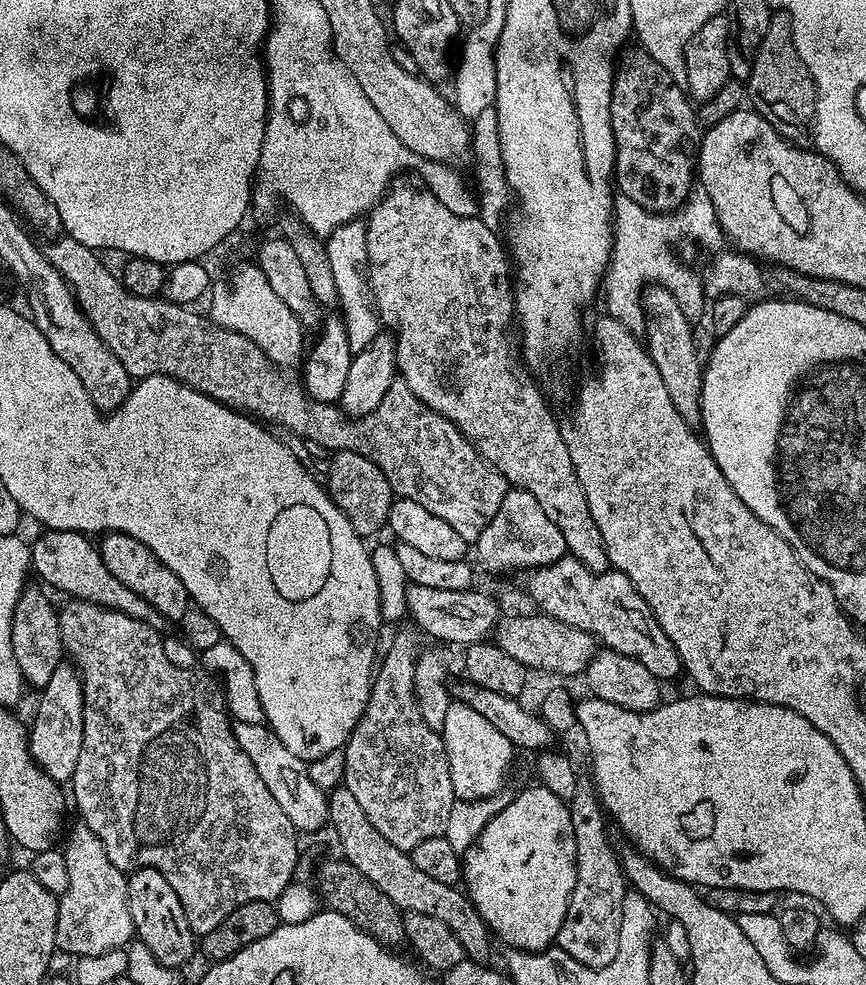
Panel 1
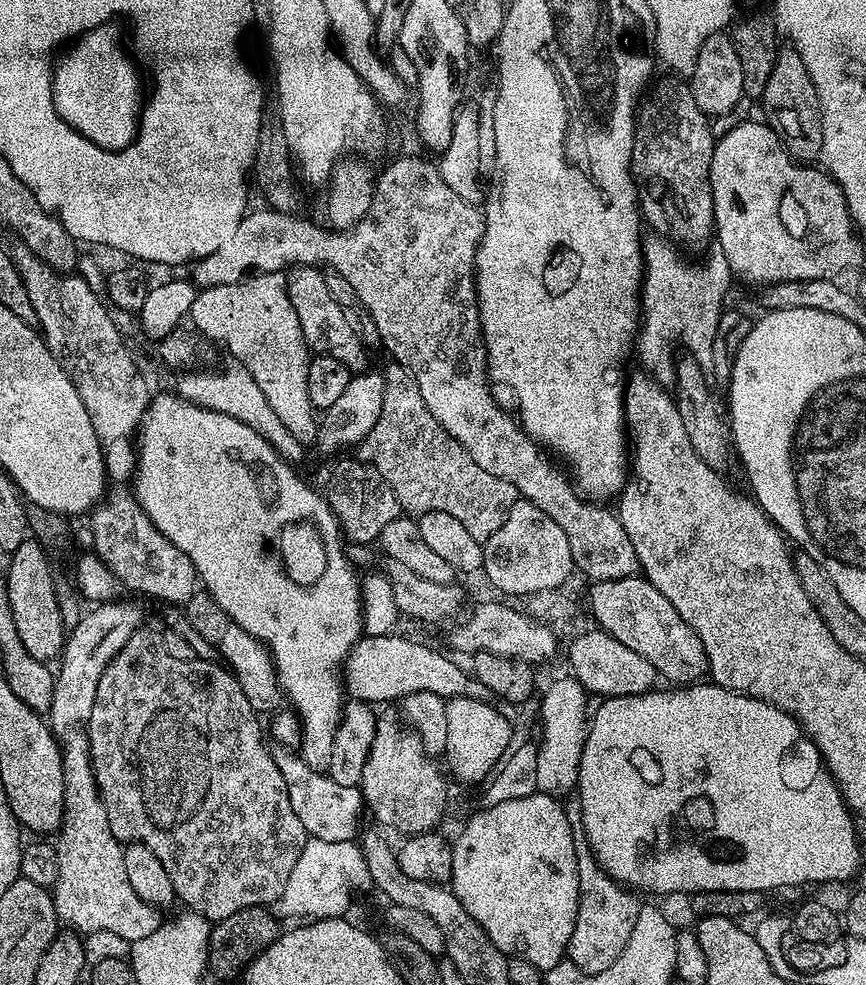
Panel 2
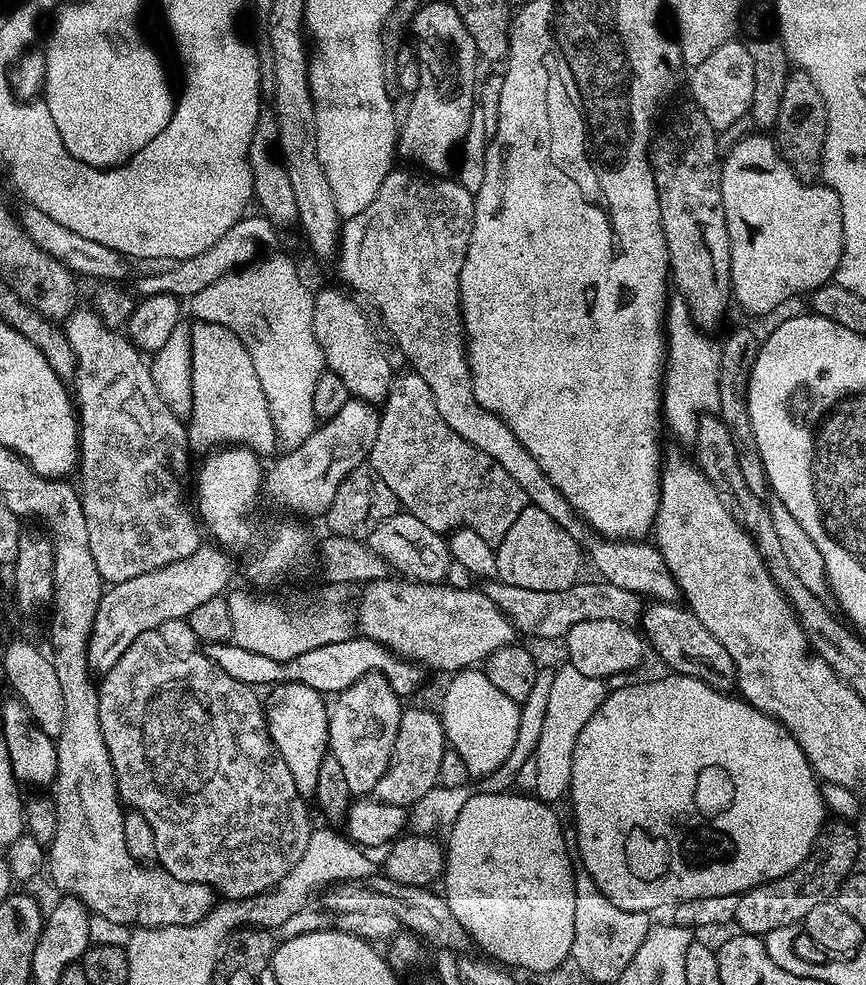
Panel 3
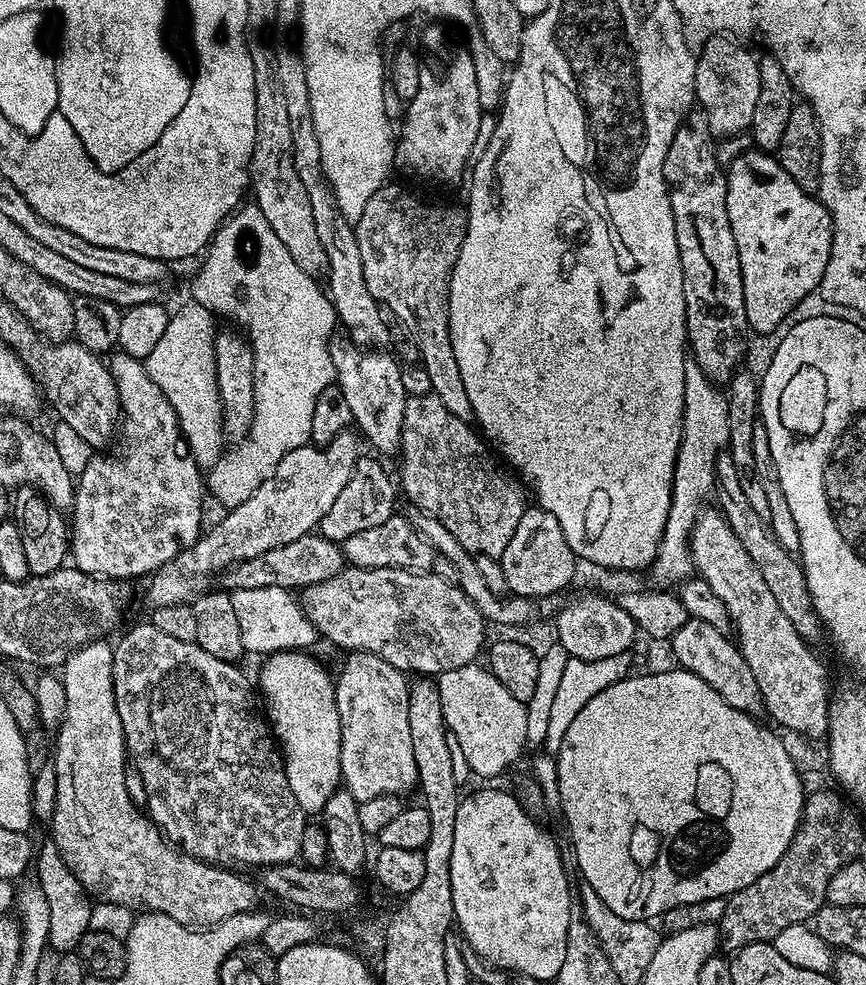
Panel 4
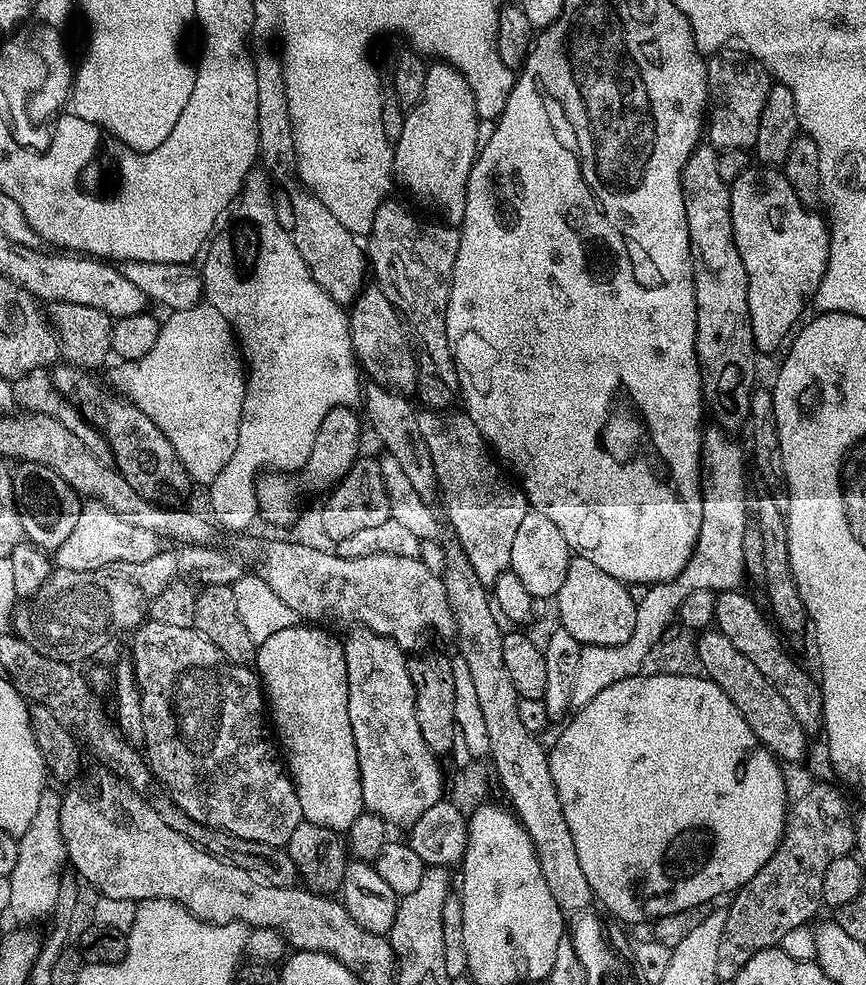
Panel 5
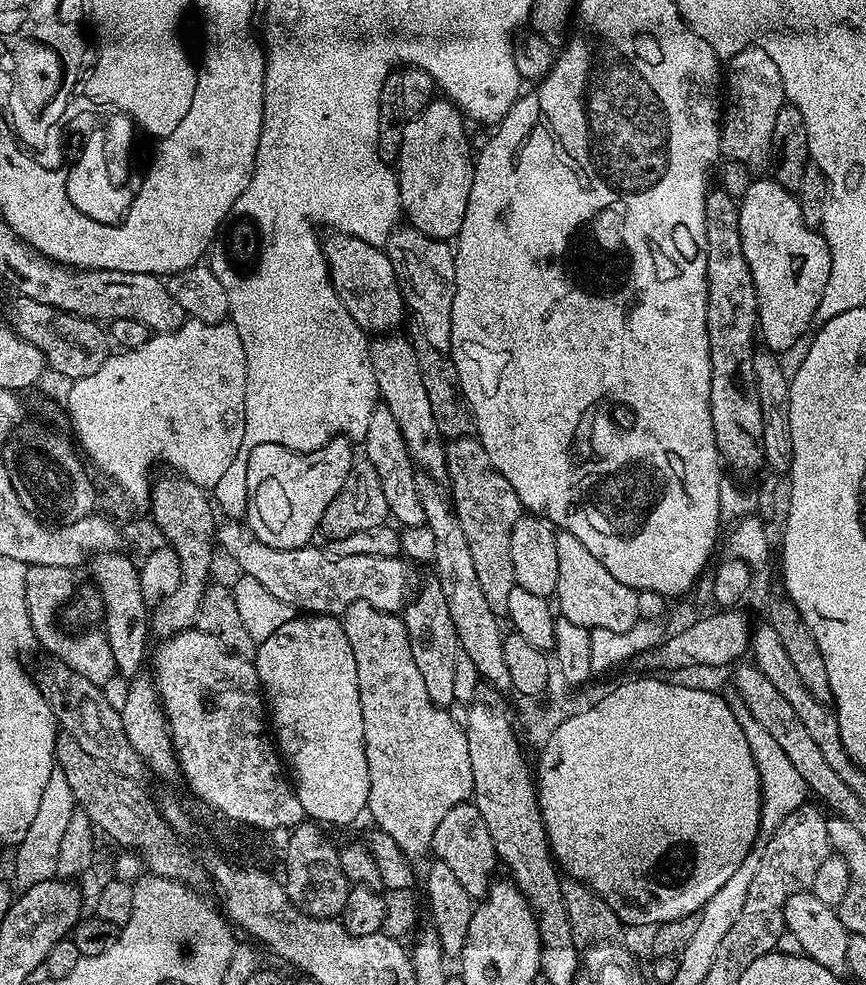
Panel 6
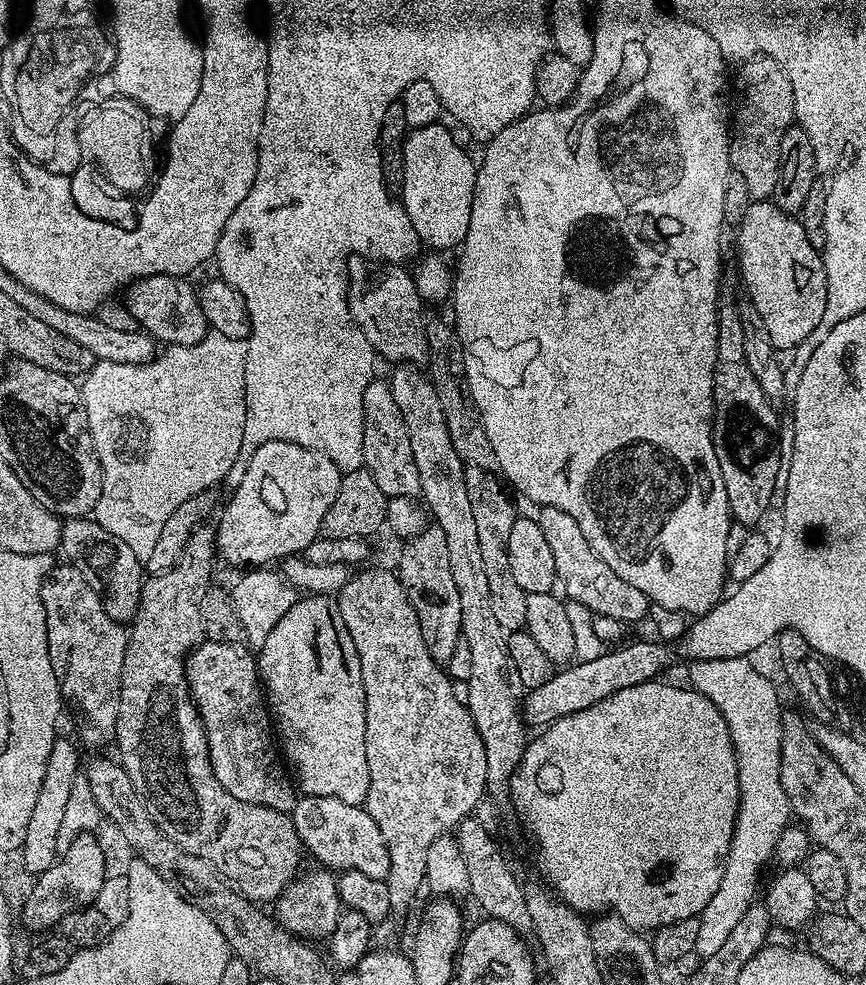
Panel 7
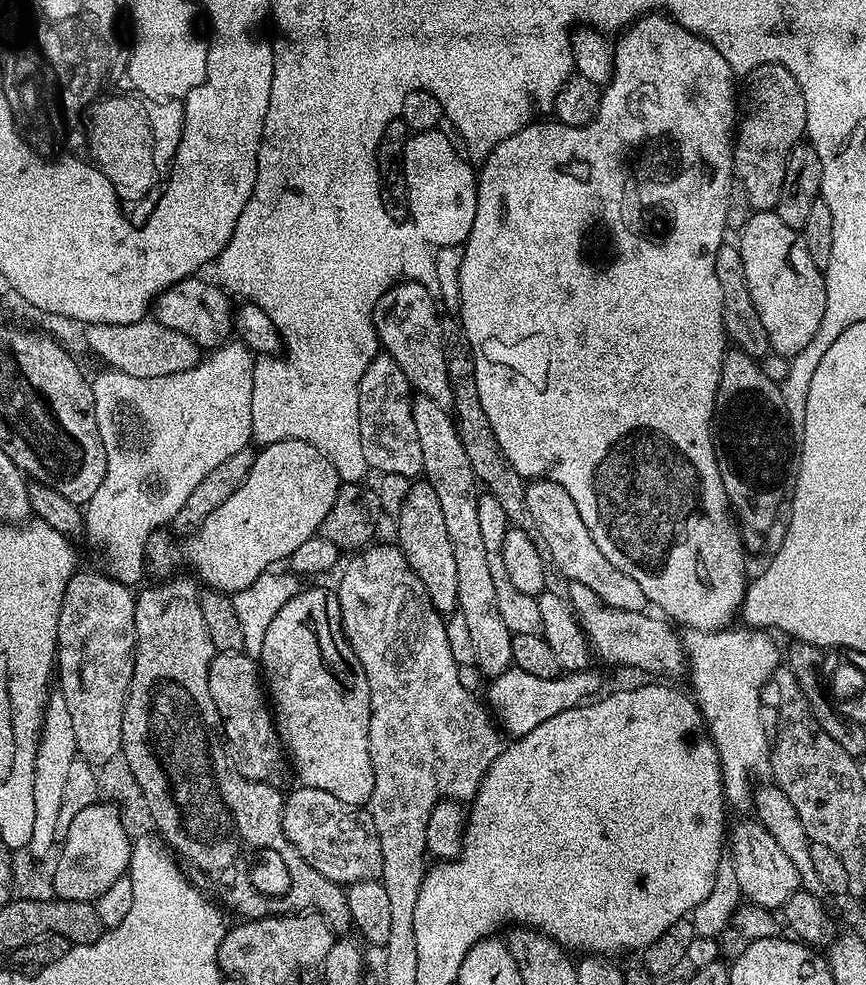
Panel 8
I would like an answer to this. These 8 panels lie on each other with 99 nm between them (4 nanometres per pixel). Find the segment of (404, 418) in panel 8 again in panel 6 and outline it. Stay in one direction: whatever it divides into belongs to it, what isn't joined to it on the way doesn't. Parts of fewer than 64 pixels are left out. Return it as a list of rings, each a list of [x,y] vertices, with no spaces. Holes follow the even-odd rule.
[[[382,402],[377,403],[374,414],[370,414],[370,426],[366,426],[366,438],[362,442],[362,448],[370,466],[378,470],[382,494],[386,494],[389,517],[393,521],[396,519],[395,523],[400,526],[425,523],[422,498],[416,485],[417,469],[402,438],[402,430],[398,430],[398,418],[394,418],[394,414],[390,414],[390,410]]]

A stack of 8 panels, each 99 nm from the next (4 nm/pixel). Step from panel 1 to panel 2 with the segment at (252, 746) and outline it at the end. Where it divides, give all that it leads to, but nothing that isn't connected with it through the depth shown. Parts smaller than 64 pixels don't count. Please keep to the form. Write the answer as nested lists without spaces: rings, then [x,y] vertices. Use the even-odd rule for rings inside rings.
[[[276,746],[271,749],[271,753],[278,770],[282,770],[286,794],[290,794],[290,806],[294,806],[294,814],[298,814],[298,822],[302,822],[309,837],[322,842],[356,840],[360,811],[363,813],[366,808],[364,794],[359,787],[338,786],[338,782],[334,782],[331,776],[306,766],[304,757],[291,747]]]

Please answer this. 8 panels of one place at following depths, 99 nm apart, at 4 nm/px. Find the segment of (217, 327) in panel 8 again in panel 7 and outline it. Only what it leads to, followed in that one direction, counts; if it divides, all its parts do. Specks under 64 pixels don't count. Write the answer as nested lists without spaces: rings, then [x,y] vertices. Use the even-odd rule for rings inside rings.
[[[141,276],[123,289],[122,306],[137,319],[139,327],[164,346],[194,346],[210,329],[202,314],[199,291],[183,276]]]

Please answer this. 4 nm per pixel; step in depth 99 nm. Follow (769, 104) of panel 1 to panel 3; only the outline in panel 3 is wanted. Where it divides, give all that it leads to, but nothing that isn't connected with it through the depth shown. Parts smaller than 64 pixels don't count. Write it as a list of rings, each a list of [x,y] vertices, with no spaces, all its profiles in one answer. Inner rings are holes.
[[[789,71],[786,90],[782,90],[782,106],[778,110],[778,118],[774,125],[774,133],[776,132],[774,140],[780,149],[780,155],[797,176],[801,178],[820,176],[827,129],[828,115],[822,102],[822,94],[818,94],[818,86],[814,86],[814,82],[804,72]]]

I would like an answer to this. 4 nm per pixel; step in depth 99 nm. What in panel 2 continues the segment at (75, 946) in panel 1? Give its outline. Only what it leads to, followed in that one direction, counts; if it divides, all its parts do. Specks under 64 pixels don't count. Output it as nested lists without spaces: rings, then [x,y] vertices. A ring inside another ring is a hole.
[[[80,730],[68,733],[62,744],[62,753],[65,772],[64,817],[55,837],[57,840],[54,840],[58,858],[58,878],[52,892],[56,919],[61,925],[66,924],[64,926],[80,934],[108,930],[110,934],[118,934],[130,942],[146,938],[146,934],[154,934],[154,930],[160,928],[161,913],[152,905],[142,902],[142,898],[134,894],[134,886],[130,886],[130,878],[126,878],[124,848],[121,841],[114,838],[110,830],[110,822],[106,818],[106,808],[94,778],[87,735]]]

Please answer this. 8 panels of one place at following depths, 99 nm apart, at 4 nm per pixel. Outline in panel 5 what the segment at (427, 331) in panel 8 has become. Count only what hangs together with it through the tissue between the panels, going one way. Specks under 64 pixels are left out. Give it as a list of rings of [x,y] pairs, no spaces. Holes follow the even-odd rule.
[[[296,186],[289,196],[284,196],[275,201],[276,212],[280,216],[280,225],[288,231],[293,246],[302,254],[302,262],[310,270],[314,282],[334,298],[341,306],[351,305],[359,295],[362,272],[367,273],[370,265],[366,259],[365,249],[357,237],[326,206],[311,192],[303,187]]]

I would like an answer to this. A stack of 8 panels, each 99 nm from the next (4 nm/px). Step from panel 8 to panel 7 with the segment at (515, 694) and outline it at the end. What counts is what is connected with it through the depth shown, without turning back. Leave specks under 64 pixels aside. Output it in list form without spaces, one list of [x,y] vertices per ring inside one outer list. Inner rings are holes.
[[[648,640],[626,643],[613,647],[613,652],[612,649],[606,650],[598,658],[590,658],[590,662],[573,662],[561,667],[552,675],[550,682],[531,689],[522,701],[525,721],[529,725],[547,726],[558,718],[566,718],[578,710],[594,706],[594,702],[602,702],[602,698],[610,698],[610,694],[618,694],[618,690],[626,690],[626,686],[638,686],[647,680],[657,679],[664,668],[665,645],[660,642],[651,644]]]

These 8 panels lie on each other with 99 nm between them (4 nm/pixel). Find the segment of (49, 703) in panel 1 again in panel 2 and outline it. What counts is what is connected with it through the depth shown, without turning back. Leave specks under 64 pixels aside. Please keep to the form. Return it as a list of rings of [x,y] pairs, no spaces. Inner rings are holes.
[[[121,602],[97,603],[92,608],[93,612],[85,611],[80,619],[67,633],[64,650],[58,657],[60,669],[55,669],[53,682],[53,702],[46,713],[47,723],[57,737],[67,737],[68,733],[83,729],[90,718],[90,710],[94,710],[94,698],[98,694],[98,682],[102,682],[102,674],[106,674],[106,666],[110,666],[113,658],[130,642],[135,632],[141,631],[140,612],[132,604],[120,604]]]

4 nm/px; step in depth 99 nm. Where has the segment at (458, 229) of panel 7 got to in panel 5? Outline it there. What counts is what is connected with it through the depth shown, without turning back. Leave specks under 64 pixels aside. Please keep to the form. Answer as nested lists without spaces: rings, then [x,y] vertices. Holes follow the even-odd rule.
[[[432,62],[426,70],[426,86],[422,98],[407,109],[402,134],[394,141],[392,150],[392,172],[429,208],[443,223],[459,226],[464,223],[466,214],[466,186],[470,178],[472,163],[478,151],[476,139],[481,119],[476,115],[474,94],[466,78],[458,69],[447,62]]]

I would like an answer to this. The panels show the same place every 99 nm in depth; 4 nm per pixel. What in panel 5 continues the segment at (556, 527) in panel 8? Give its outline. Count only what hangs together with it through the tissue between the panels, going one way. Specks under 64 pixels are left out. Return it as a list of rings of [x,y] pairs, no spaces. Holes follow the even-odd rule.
[[[579,554],[573,555],[562,590],[556,592],[554,603],[560,611],[559,627],[565,628],[582,646],[618,646],[630,638],[636,626],[637,601],[630,598],[628,585]]]

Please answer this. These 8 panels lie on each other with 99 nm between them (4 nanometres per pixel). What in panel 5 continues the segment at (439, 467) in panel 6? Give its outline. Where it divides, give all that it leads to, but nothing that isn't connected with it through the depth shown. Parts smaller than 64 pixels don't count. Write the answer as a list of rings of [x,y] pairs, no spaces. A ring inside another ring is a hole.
[[[375,286],[366,287],[352,301],[348,312],[348,325],[352,348],[363,375],[371,381],[381,384],[383,388],[391,388],[401,394],[412,394],[416,391],[418,366],[416,356],[408,345],[409,333],[405,321],[396,307]],[[405,332],[405,333],[404,333]]]

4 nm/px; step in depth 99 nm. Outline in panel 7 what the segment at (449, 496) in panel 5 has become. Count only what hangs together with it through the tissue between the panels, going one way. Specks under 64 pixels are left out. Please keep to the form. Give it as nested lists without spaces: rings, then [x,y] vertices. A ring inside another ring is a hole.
[[[470,464],[464,469],[464,477],[466,478],[466,494],[470,498],[470,510],[474,514],[475,524],[478,525],[478,543],[482,550],[482,562],[486,566],[490,603],[496,621],[501,624],[504,632],[519,632],[526,622],[528,593],[522,590],[522,586],[518,586],[513,572],[510,571],[510,558],[508,557],[510,526],[514,526],[518,509],[512,505],[511,498],[504,490],[505,485],[498,479],[495,471],[480,469]]]

